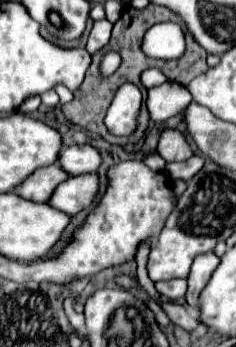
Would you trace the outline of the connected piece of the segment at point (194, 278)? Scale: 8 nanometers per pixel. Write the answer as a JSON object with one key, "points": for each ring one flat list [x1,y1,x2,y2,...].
{"points":[[214,251,212,253,202,253,192,263,192,269,190,269,190,275,188,275,188,293,186,293,186,303,192,309,198,307,198,293,204,289,210,275,218,267,218,263,220,263,220,257]]}

